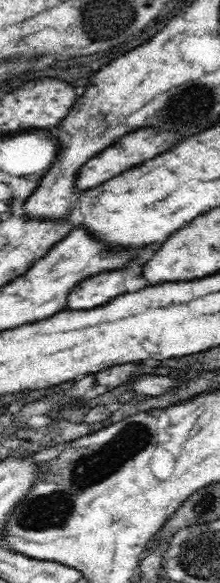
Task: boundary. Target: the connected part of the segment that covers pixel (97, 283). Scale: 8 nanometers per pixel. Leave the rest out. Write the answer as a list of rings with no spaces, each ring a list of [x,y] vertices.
[[[119,270],[103,272],[97,276],[93,274],[71,290],[67,304],[73,310],[89,310],[95,306],[103,306],[125,292],[127,288],[123,282],[123,274]]]

